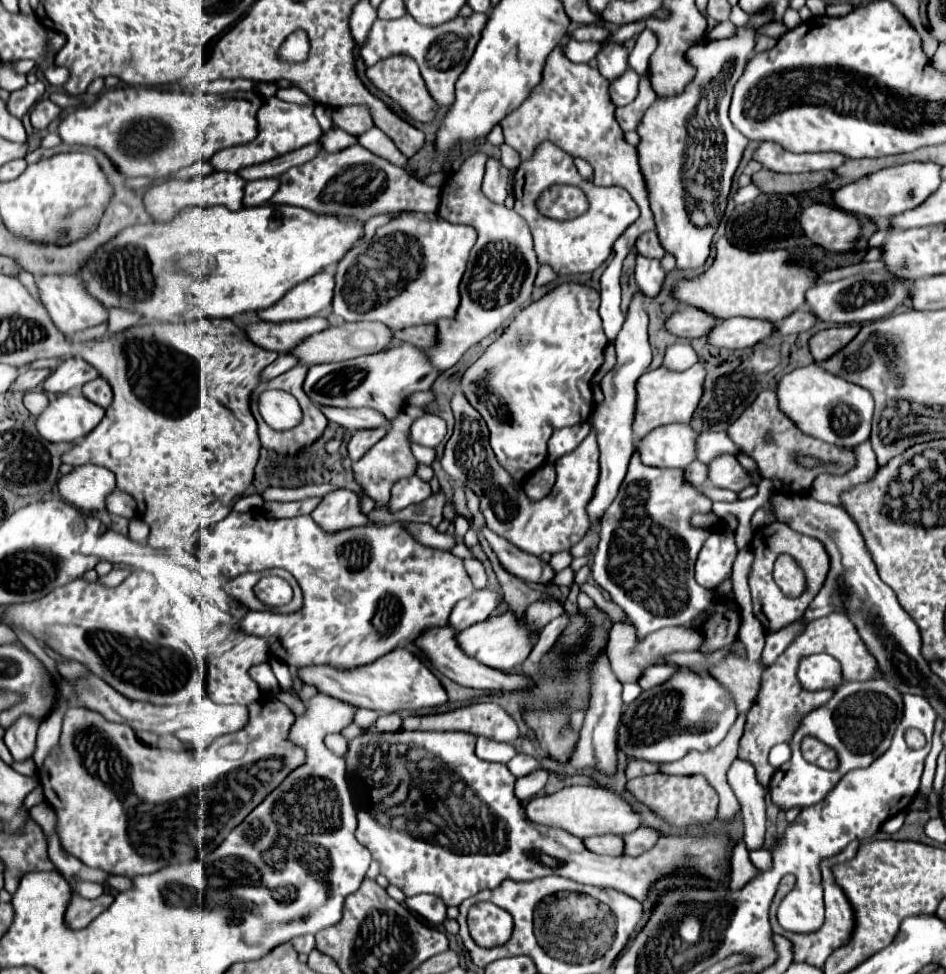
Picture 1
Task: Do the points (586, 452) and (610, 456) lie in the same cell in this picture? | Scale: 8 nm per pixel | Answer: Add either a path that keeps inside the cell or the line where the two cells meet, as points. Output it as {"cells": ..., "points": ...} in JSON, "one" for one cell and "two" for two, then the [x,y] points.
{"cells":"two","points":[[586,508],[586,503],[589,503],[589,500],[593,497],[594,487],[599,479],[600,450],[596,430],[591,428]]}

